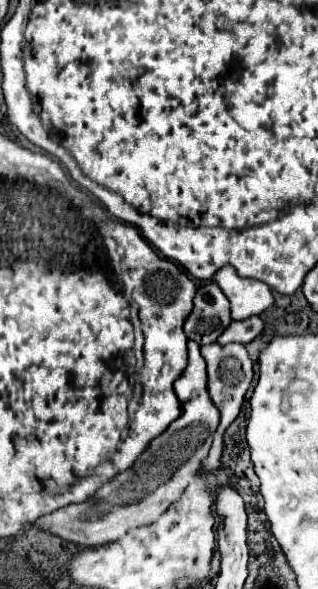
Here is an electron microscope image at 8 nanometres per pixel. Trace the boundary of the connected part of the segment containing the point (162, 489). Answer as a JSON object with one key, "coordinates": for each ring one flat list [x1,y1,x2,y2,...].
{"coordinates":[[188,340,188,366,174,382,174,392,182,404,182,414,140,454,140,458,124,472,116,474,110,482,102,484,92,498,64,506,40,518,34,526,42,532,54,534,64,542,78,546,100,546,120,538,120,534,134,526,146,526,164,514,164,510,184,492,192,474,200,468,202,458,208,454,212,436,220,422,220,412,212,406,206,392,206,362,200,354,200,346]]}

